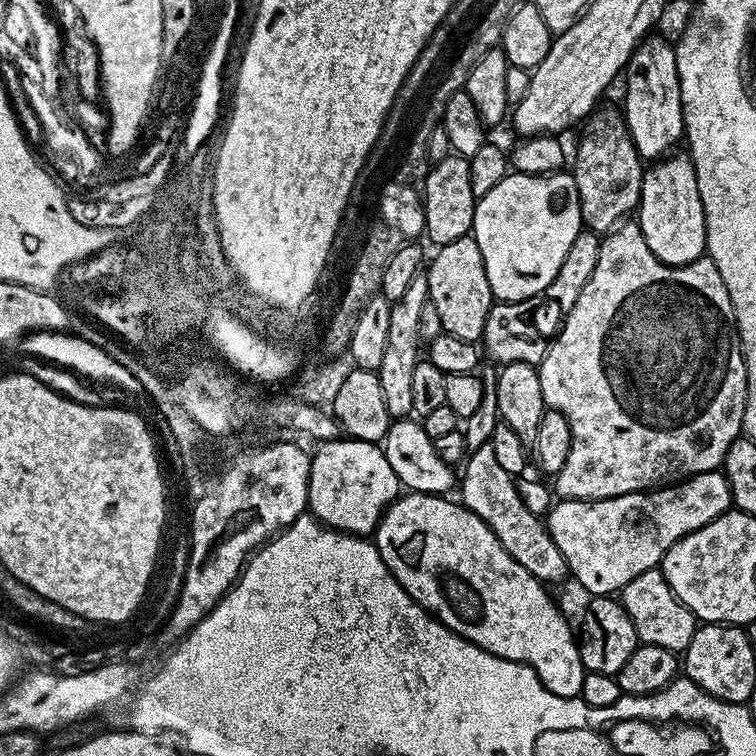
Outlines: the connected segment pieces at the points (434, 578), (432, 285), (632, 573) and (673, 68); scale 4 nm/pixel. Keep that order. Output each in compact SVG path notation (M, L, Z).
M411 492L400 494L381 514L374 531L374 543L390 574L410 594L414 603L421 604L433 618L457 632L463 640L477 644L482 650L510 662L522 662L538 674L542 686L550 694L576 698L586 687L584 663L580 657L577 633L568 625L558 605L552 601L549 589L530 570L518 566L510 554L494 538L494 530L478 518L463 503L447 495Z
M469 234L449 244L441 244L435 251L432 265L430 260L426 268L428 298L434 302L438 318L442 318L444 332L454 338L479 341L484 335L486 318L494 303L482 250L478 250L478 242Z
M717 470L689 476L675 486L660 486L655 490L631 492L605 500L560 498L553 503L546 523L550 538L554 538L554 546L558 546L558 550L562 550L562 558L566 558L571 579L576 579L592 596L611 596L619 593L626 586L626 582L630 582L630 578L638 578L638 574L657 567L666 550L670 550L670 546L674 546L678 538L706 526L706 522L714 522L714 518L732 507L730 486L723 471Z
M649 34L641 40L639 46L632 51L632 56L628 59L628 67L626 69L626 77L628 76L628 81L624 84L624 108L622 107L622 115L625 124L628 126L628 133L630 138L634 142L634 146L638 150L638 154L645 161L655 162L671 153L672 148L676 143L681 143L682 137L684 136L684 111L682 110L682 98L680 97L680 83L678 82L678 62L676 61L676 49L671 43L667 44L662 37L656 36L657 34Z

